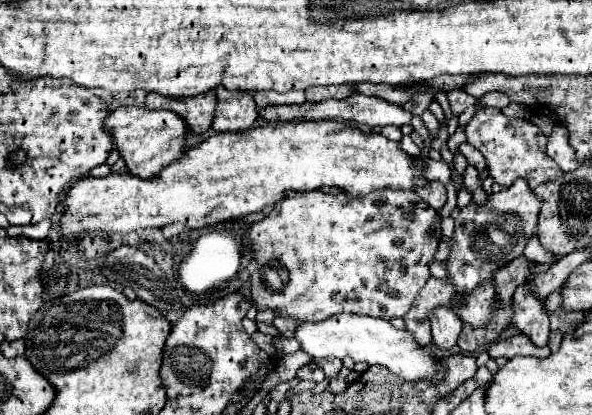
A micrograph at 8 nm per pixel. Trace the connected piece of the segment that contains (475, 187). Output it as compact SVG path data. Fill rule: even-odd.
M468 166L468 168L466 168L466 172L464 172L464 186L472 192L474 200L478 200L478 202L484 202L484 198L488 196L488 194L484 192L482 184L480 184L478 170L476 170L476 168L472 168L472 166Z

